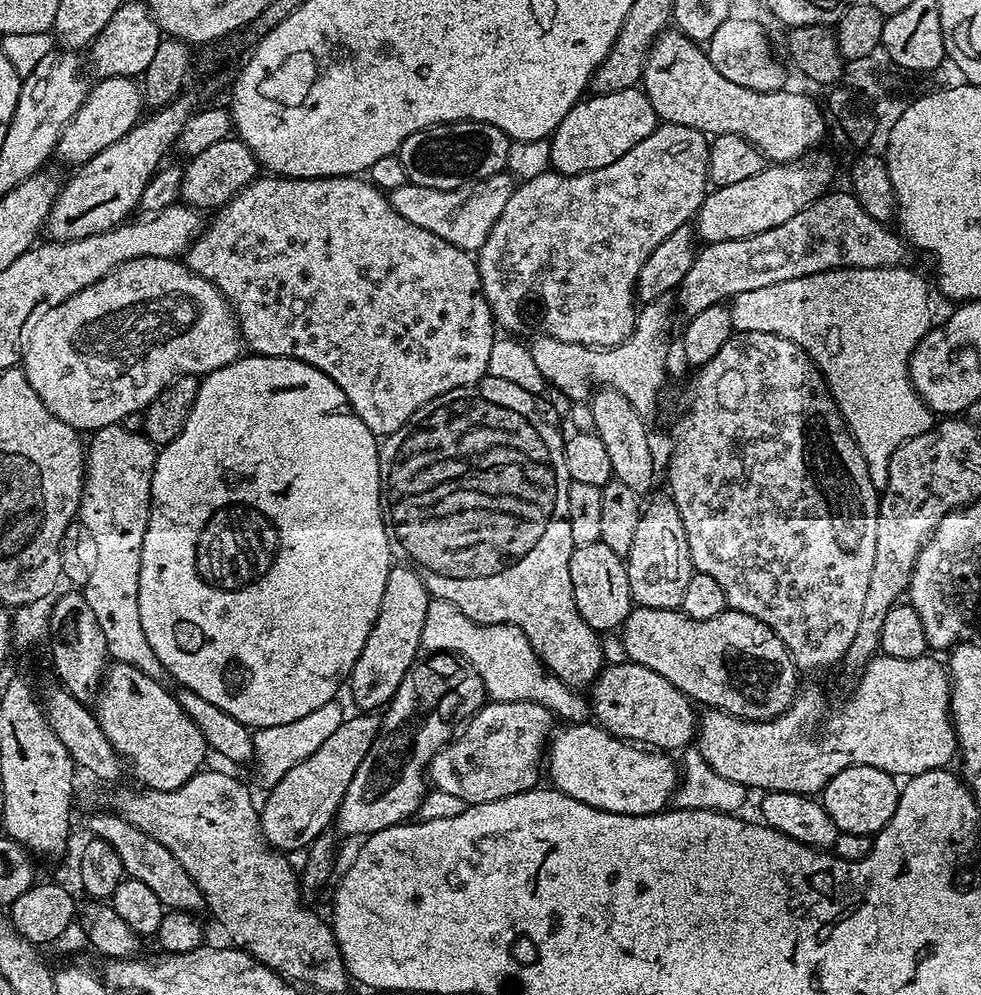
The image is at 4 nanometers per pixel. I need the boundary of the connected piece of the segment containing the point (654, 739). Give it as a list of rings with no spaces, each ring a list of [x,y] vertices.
[[[623,662],[624,664],[609,663],[601,671],[599,676],[592,681],[590,693],[590,712],[594,715],[595,723],[601,728],[605,728],[612,736],[617,736],[619,740],[629,742],[639,742],[652,750],[684,750],[693,743],[696,730],[698,727],[698,712],[694,707],[693,701],[678,690],[662,674],[654,674],[654,670],[646,670],[646,666]]]

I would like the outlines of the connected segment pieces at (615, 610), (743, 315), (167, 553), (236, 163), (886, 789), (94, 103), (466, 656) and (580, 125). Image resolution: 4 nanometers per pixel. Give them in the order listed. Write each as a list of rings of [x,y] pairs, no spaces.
[[[600,540],[573,547],[570,554],[570,586],[574,586],[574,602],[578,606],[578,614],[582,614],[586,626],[598,634],[612,632],[615,628],[617,631],[634,607],[627,563]]]
[[[893,266],[890,268],[835,268],[818,274],[810,274],[802,278],[790,278],[790,282],[774,282],[774,286],[762,286],[762,290],[750,290],[746,294],[738,294],[731,297],[732,326],[738,332],[761,332],[762,334],[778,334],[790,342],[794,342],[812,360],[812,363],[820,367],[820,373],[824,375],[824,381],[828,383],[828,389],[832,391],[832,397],[841,414],[844,415],[844,423],[848,431],[855,438],[860,447],[862,458],[868,467],[870,482],[874,482],[877,490],[883,490],[888,485],[888,471],[890,470],[890,458],[910,438],[914,438],[923,432],[930,432],[934,427],[934,413],[924,400],[916,392],[912,379],[908,377],[908,363],[912,357],[912,351],[918,346],[918,342],[928,333],[933,323],[932,312],[928,309],[928,284],[912,268],[905,266]]]
[[[255,354],[241,355],[240,359],[208,373],[200,380],[198,398],[194,398],[194,406],[190,410],[190,418],[186,418],[186,426],[182,426],[182,434],[174,438],[174,442],[163,445],[157,451],[156,465],[150,486],[150,514],[146,526],[146,538],[142,538],[142,566],[138,574],[138,614],[142,617],[142,630],[146,633],[146,642],[150,642],[150,650],[158,654],[158,662],[162,662],[165,673],[180,683],[181,689],[198,694],[198,698],[206,698],[218,710],[226,710],[230,718],[238,718],[249,730],[265,728],[266,726],[286,726],[290,722],[298,722],[298,718],[306,718],[306,714],[314,714],[318,706],[326,706],[326,702],[336,700],[336,691],[345,687],[346,681],[354,670],[354,662],[358,662],[358,654],[362,654],[362,646],[366,646],[366,638],[370,638],[370,630],[378,618],[378,610],[382,606],[382,590],[386,590],[386,578],[394,567],[392,551],[386,538],[386,526],[380,509],[380,449],[377,447],[378,438],[354,414],[346,394],[322,370],[310,366],[301,360],[293,360],[291,356],[257,356]]]
[[[238,138],[214,142],[202,154],[191,157],[183,165],[184,173],[180,183],[180,200],[189,208],[219,210],[237,196],[243,188],[257,179],[258,165],[256,155]]]
[[[850,766],[834,774],[834,778],[830,778],[822,793],[824,808],[830,814],[837,830],[871,837],[875,837],[876,833],[888,825],[899,801],[897,777],[874,766]]]
[[[106,76],[95,81],[91,85],[88,99],[70,118],[70,122],[64,127],[64,133],[60,135],[60,140],[56,143],[54,156],[64,164],[79,166],[85,164],[94,154],[106,150],[118,138],[122,138],[142,119],[145,111],[144,94],[141,85],[130,76]]]
[[[429,599],[428,609],[426,610],[426,626],[422,626],[422,638],[420,639],[420,647],[425,653],[435,654],[438,652],[450,652],[453,656],[460,657],[468,664],[474,666],[474,670],[482,678],[484,683],[484,691],[493,701],[501,700],[502,702],[534,702],[546,706],[546,710],[550,710],[557,717],[560,716],[564,722],[568,724],[581,723],[582,716],[580,711],[585,711],[586,700],[583,695],[577,694],[567,684],[563,684],[557,676],[553,676],[544,664],[538,658],[538,654],[534,650],[534,646],[530,646],[530,642],[526,638],[526,634],[522,634],[522,630],[518,630],[518,626],[510,626],[509,624],[479,624],[470,618],[466,618],[466,614],[462,614],[462,610],[458,610],[458,606],[454,606],[445,600]]]
[[[639,87],[618,90],[618,94],[592,94],[587,99],[581,98],[551,134],[551,167],[563,176],[573,176],[610,166],[610,162],[618,162],[626,150],[638,146],[642,138],[649,136],[657,123],[654,106],[650,106],[648,97]]]

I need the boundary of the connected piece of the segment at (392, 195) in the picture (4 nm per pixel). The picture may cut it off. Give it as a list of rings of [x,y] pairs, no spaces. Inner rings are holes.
[[[507,171],[495,172],[485,180],[476,178],[471,182],[450,190],[438,190],[427,188],[414,183],[398,186],[398,190],[387,193],[392,209],[406,222],[414,222],[414,226],[422,226],[422,230],[430,230],[438,234],[446,242],[458,246],[464,252],[477,253],[486,242],[494,222],[498,220],[498,214],[506,206],[506,202],[512,197],[514,180]]]

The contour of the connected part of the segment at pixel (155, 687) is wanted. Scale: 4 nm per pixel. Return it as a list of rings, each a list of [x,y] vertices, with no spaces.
[[[115,662],[109,663],[104,669],[104,678],[100,682],[100,691],[96,694],[94,711],[97,722],[102,726],[102,734],[114,746],[114,750],[125,761],[132,763],[132,772],[141,781],[143,787],[154,790],[174,790],[181,788],[196,772],[205,767],[204,752],[209,746],[202,738],[202,730],[190,722],[188,713],[176,700],[175,695],[167,692],[164,684],[154,682],[142,670],[134,666],[126,666]]]

